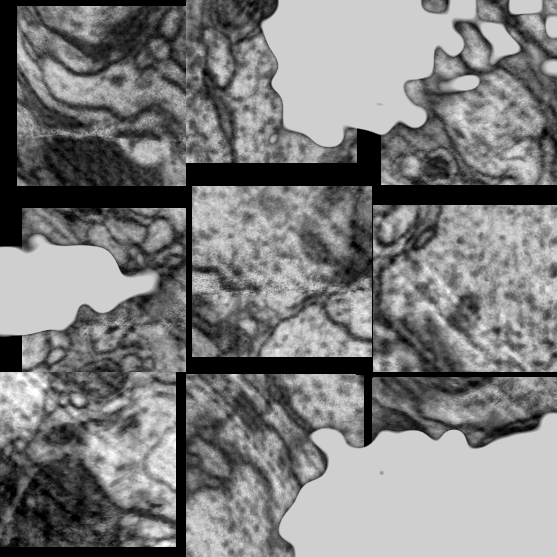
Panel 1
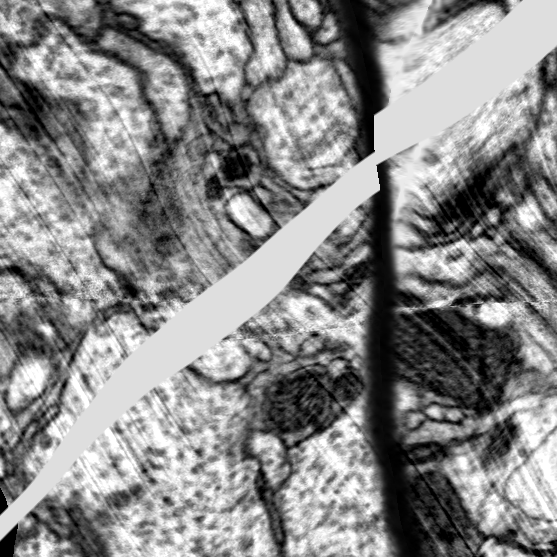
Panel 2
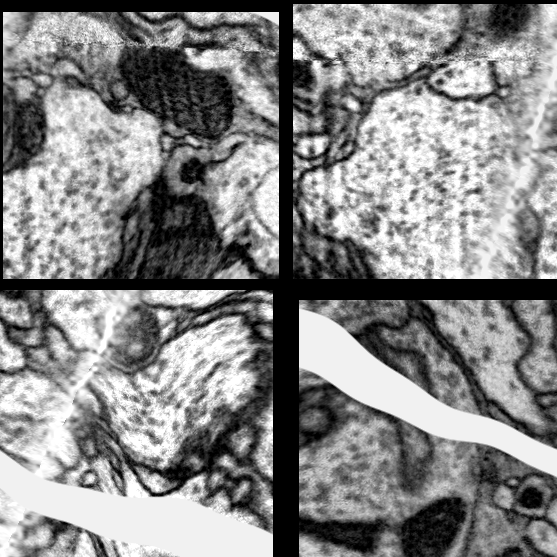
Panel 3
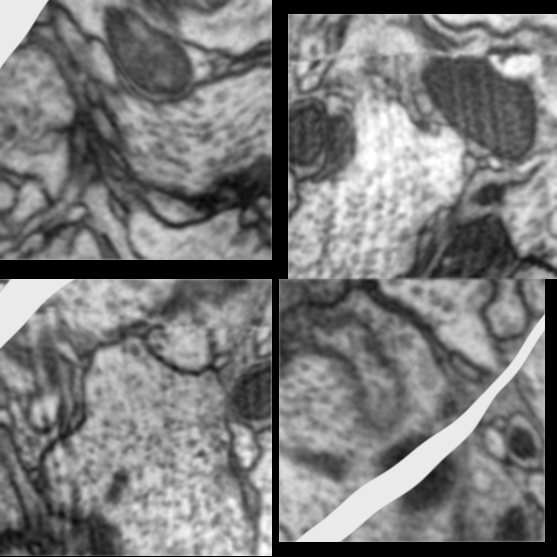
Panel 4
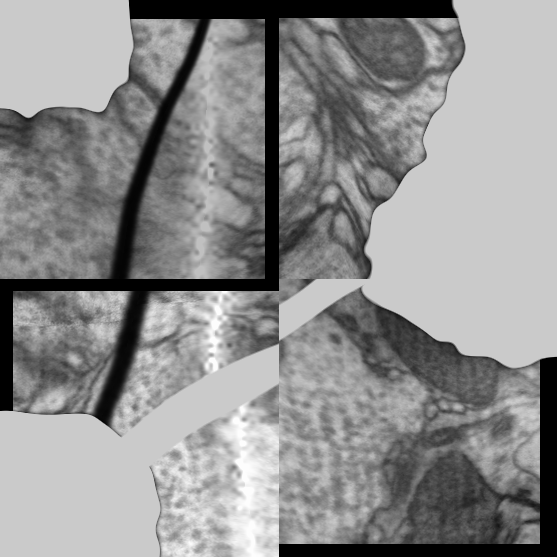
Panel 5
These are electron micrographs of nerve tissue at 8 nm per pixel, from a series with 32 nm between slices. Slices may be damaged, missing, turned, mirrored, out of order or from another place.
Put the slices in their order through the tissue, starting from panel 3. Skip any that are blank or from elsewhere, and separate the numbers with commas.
3, 4, 1, 5, 2

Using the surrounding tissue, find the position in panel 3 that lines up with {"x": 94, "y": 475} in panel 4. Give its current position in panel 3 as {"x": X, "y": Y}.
{"x": 352, "y": 201}

